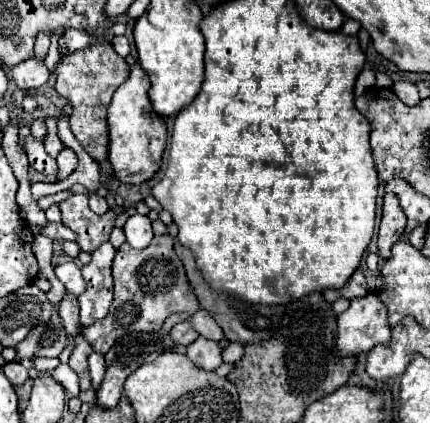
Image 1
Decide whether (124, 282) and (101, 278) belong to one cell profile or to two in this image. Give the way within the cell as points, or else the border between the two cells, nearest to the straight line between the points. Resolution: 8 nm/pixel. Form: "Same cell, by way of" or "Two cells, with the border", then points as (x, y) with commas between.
Two cells, with the border (82, 327), (88, 327), (92, 322), (103, 320), (108, 315), (114, 299), (112, 264), (116, 255), (116, 249)

